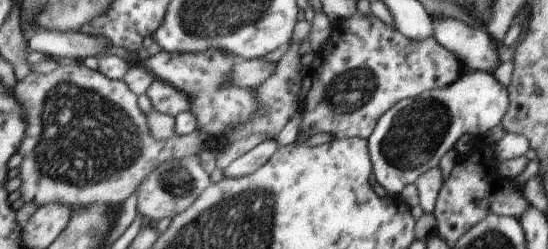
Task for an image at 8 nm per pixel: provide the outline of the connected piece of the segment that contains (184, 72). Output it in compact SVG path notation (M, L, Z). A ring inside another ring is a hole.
M162 50L154 57L146 59L145 68L154 78L169 82L188 96L191 103L190 112L197 119L198 130L206 132L209 137L216 135L220 140L226 130L239 122L247 122L255 114L258 105L254 88L241 89L225 85L227 73L236 61L238 59L219 52L180 54Z

